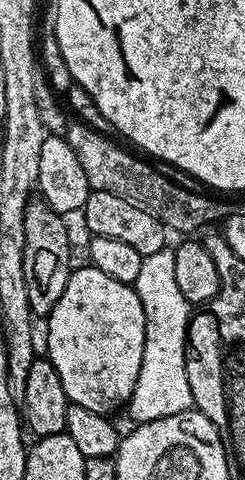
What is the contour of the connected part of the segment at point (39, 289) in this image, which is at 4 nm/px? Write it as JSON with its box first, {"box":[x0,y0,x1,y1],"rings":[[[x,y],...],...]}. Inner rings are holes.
{"box":[26,198,74,318],"rings":[[[33,198],[26,206],[26,294],[30,298],[32,315],[36,318],[50,316],[74,269],[72,240],[68,237],[68,224],[64,220],[67,219],[42,198]]]}

